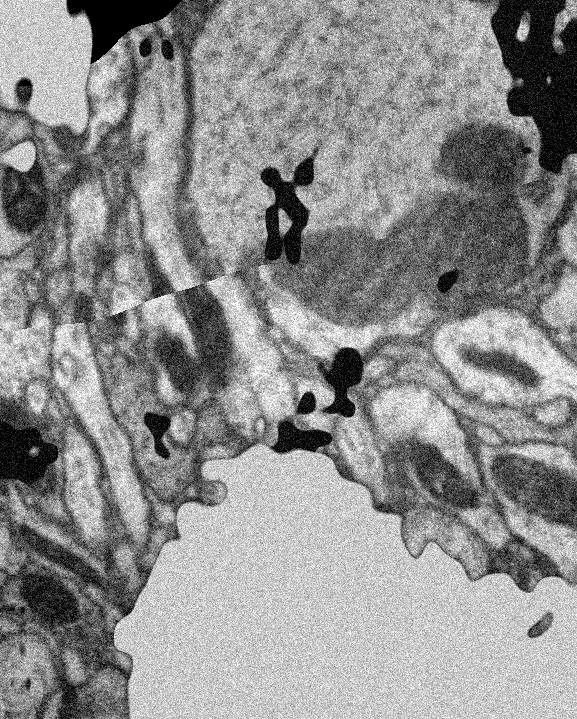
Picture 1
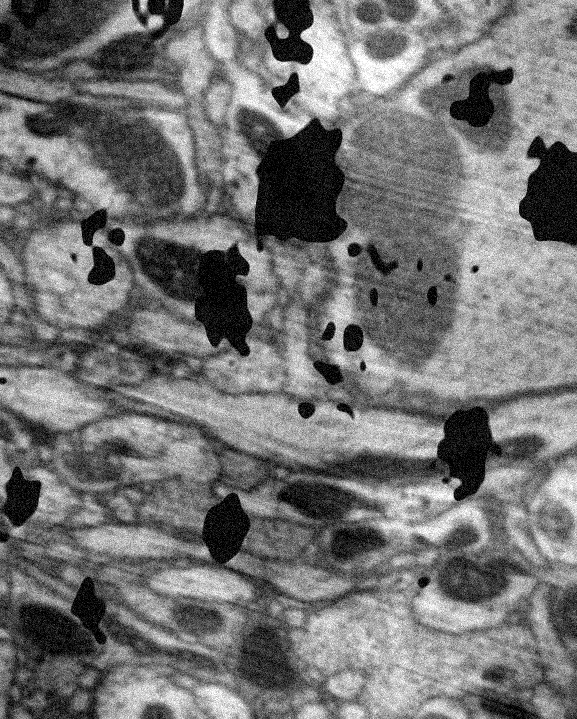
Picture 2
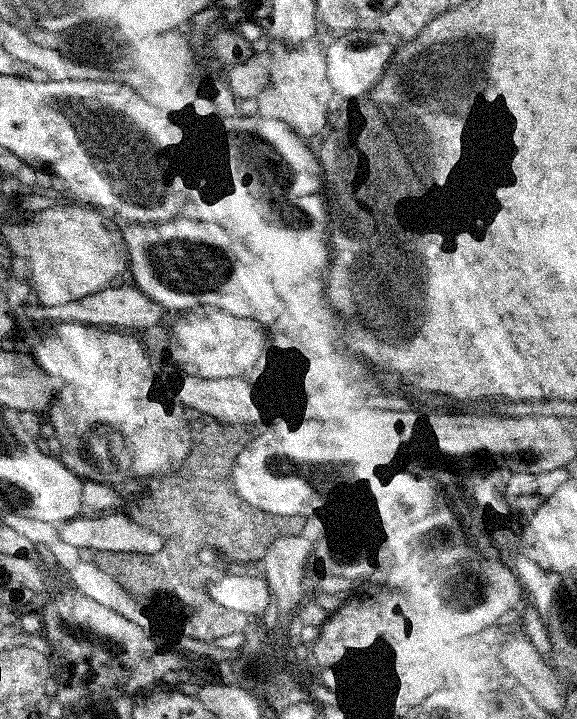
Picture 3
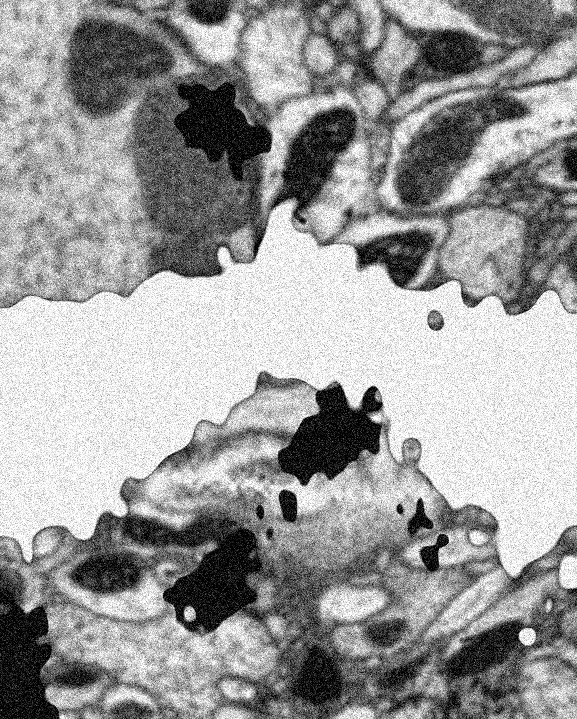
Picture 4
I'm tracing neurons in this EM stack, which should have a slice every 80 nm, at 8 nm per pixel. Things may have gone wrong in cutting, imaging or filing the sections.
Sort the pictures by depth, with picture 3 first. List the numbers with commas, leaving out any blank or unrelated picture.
3, 4, 2, 1

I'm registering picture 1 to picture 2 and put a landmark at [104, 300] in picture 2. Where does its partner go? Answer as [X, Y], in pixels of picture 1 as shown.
[411, 534]

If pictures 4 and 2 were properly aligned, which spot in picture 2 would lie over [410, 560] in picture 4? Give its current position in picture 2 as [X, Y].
[156, 549]

